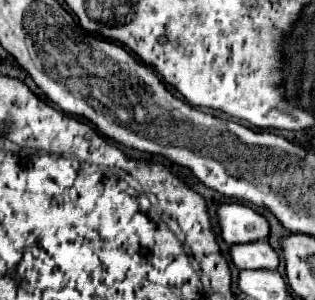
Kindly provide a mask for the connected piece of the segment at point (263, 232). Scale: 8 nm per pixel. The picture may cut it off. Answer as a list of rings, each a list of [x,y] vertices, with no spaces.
[[[222,204],[218,210],[218,224],[226,244],[246,244],[268,240],[268,220],[244,204]]]

